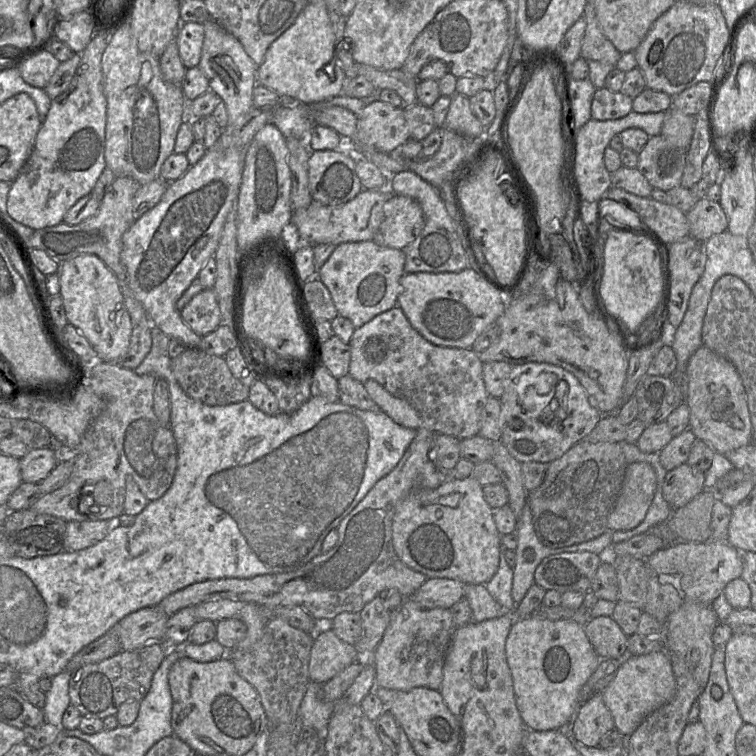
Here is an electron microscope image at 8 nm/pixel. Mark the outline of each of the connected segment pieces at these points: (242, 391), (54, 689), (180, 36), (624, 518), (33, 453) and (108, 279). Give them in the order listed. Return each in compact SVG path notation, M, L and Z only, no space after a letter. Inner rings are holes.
M186 348L179 356L171 359L171 368L183 391L189 397L201 403L220 406L248 400L249 387L242 384L233 376L224 357L207 354L199 348Z
M64 670L51 678L51 688L45 692L46 702L42 708L45 722L62 728L62 717L71 704L69 696L69 682L71 671Z
M181 23L176 34L180 58L186 67L199 65L204 40L204 26L201 23Z
M646 462L628 464L622 487L607 520L611 531L629 530L640 524L651 505L657 487L653 467Z
M53 448L30 449L20 460L22 481L39 483L65 456Z
M94 254L78 255L59 263L60 295L68 323L74 325L89 341L97 360L116 362L127 352L133 330L116 276Z

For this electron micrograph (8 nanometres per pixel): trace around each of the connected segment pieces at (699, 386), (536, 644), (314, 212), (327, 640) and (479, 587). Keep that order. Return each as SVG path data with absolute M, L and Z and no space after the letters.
M703 344L690 357L686 373L689 378L685 399L690 411L689 428L696 438L705 441L721 454L751 444L753 431L750 411L746 391L736 367Z
M540 617L514 619L506 638L505 653L512 673L516 706L527 729L559 729L570 735L570 723L573 722L580 705L587 700L583 699L583 688L601 661L583 626L573 620L549 620Z
M388 188L380 190L362 189L356 197L341 205L324 205L312 200L307 207L294 210L291 223L296 227L299 236L311 245L372 240L379 231L383 219L383 205L391 196Z
M328 629L316 635L313 640L308 662L309 679L325 683L358 660L359 654L355 647Z
M466 584L464 598L472 610L472 619L482 622L505 615L502 606L489 594L484 584Z

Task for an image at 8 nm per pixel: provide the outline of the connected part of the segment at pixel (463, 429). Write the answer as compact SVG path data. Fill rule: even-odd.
M398 305L355 328L349 346L348 374L363 384L374 380L409 402L420 417L420 427L460 440L478 435L481 414L490 395L483 381L483 363L471 348L432 344L412 327Z

